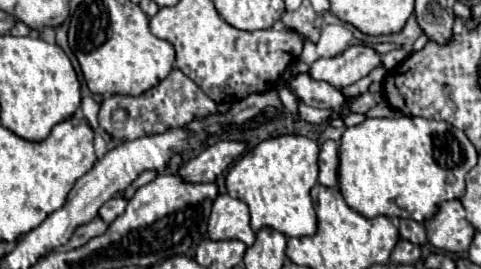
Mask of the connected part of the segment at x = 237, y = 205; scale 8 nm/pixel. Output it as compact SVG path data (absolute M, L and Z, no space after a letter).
M220 193L212 201L212 211L208 217L208 237L214 241L238 239L250 247L256 235L250 229L248 205L240 199L232 199L228 193Z

